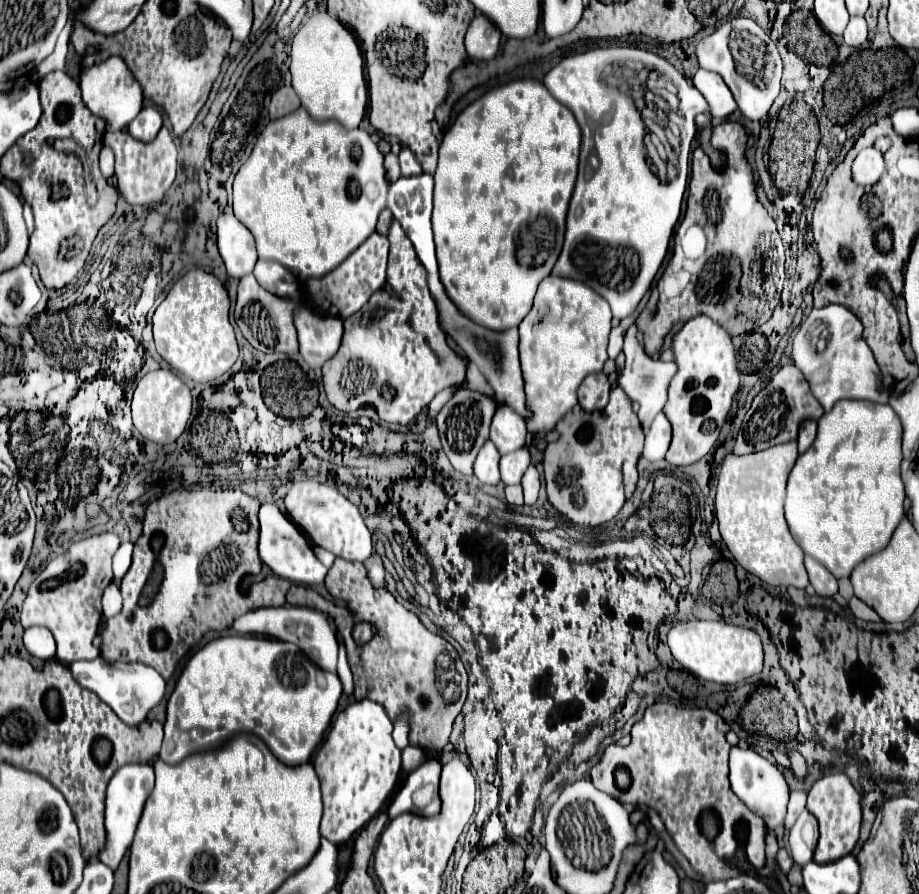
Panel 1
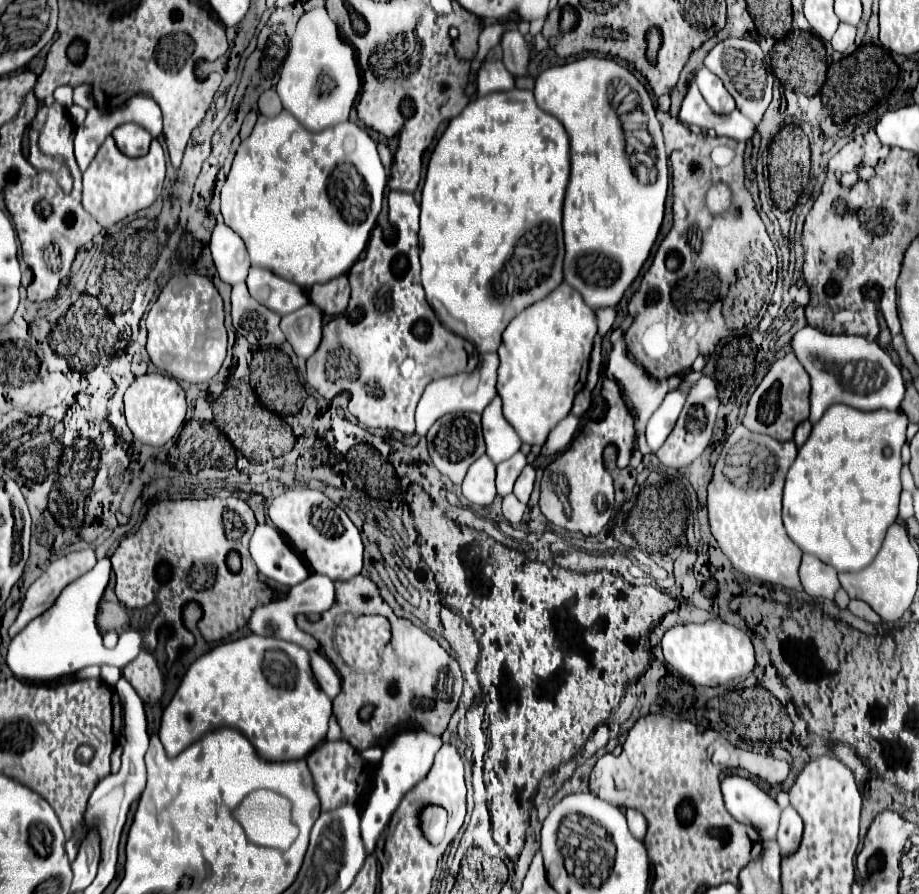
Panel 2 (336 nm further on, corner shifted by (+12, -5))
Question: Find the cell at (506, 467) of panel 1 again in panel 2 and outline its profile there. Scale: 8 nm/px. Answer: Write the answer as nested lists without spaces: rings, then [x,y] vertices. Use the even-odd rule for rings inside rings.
[[[517,452],[509,460],[497,464],[497,494],[499,496],[507,496],[513,490],[513,484],[517,476],[521,474],[521,470],[525,468],[525,464],[527,464],[527,458],[523,452]]]

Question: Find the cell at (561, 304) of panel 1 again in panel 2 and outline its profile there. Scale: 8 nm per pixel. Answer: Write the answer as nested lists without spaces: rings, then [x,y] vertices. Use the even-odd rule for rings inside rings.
[[[561,284],[555,292],[549,292],[543,300],[527,306],[521,314],[517,314],[511,324],[503,332],[503,342],[497,350],[499,354],[499,380],[497,392],[503,400],[503,416],[515,428],[521,442],[533,446],[543,446],[547,436],[559,420],[563,420],[573,404],[575,394],[585,386],[589,354],[593,348],[593,338],[597,334],[597,314],[591,310],[583,296],[575,292],[575,288]]]

